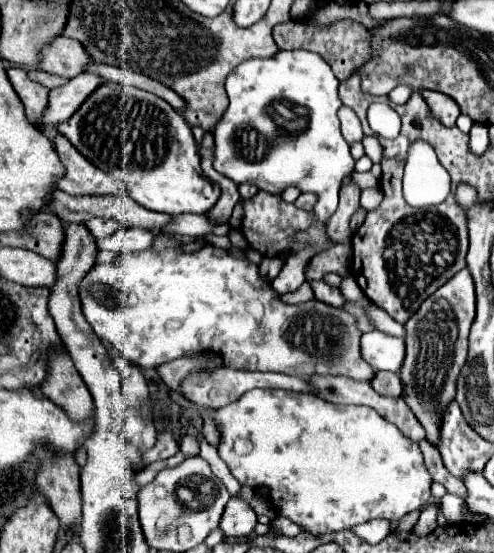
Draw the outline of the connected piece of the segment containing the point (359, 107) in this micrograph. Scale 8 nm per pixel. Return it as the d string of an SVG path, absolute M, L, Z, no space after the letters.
M356 69L348 80L340 84L340 100L344 106L352 108L358 114L358 118L362 120L362 129L364 135L373 135L371 128L367 121L367 109L373 102L381 102L381 97L372 96L362 91L361 78Z

